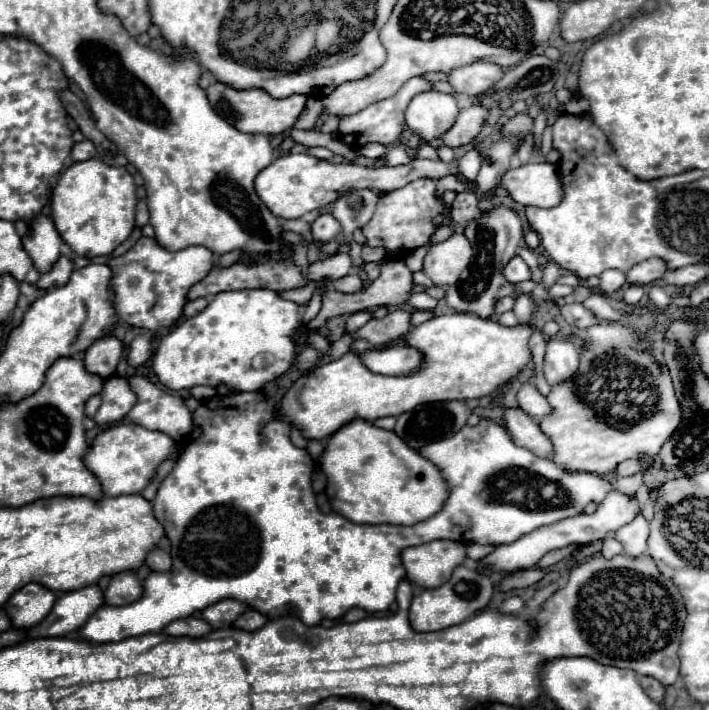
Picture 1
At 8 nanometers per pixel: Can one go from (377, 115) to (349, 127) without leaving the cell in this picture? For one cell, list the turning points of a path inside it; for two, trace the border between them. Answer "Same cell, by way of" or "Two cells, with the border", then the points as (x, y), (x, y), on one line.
Same cell, by way of (365, 124)

